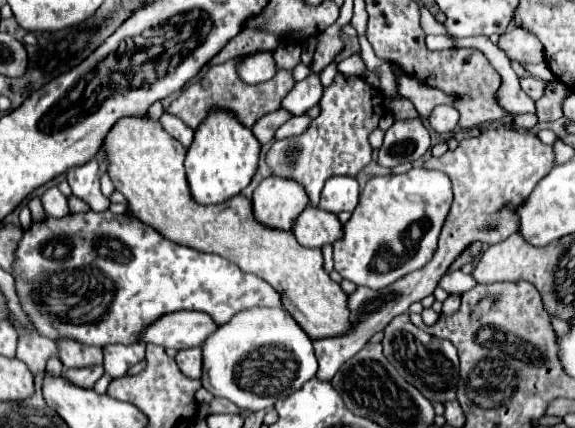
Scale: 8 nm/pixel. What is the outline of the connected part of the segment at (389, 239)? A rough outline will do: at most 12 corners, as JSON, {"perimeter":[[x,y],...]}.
{"perimeter":[[375,176],[333,244],[341,278],[371,290],[419,270],[451,180]]}

